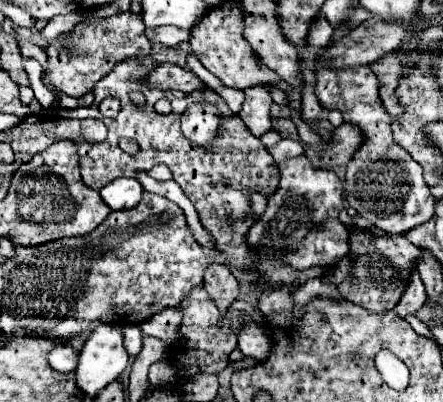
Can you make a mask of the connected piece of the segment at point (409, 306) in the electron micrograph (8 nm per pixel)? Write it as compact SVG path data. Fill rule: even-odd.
M414 272L412 278L410 278L410 284L408 284L408 288L406 288L406 294L404 294L404 298L398 302L398 306L394 308L394 312L396 312L398 318L404 318L404 320L406 320L408 316L416 314L416 312L424 306L424 302L426 302L424 284L422 284L418 272Z

